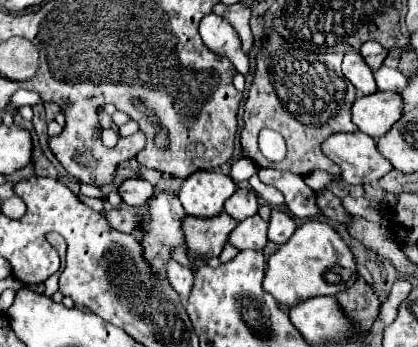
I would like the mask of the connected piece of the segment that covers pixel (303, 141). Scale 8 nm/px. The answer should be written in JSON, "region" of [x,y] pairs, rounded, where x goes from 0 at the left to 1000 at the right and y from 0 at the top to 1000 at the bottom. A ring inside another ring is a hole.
{"region":[[[636,84],[627,107],[627,135],[612,159],[608,233],[593,262],[584,303],[584,378],[579,424],[617,481],[646,481],[665,493],[699,493],[708,504],[742,504],[756,487],[770,487],[794,504],[794,522],[818,522],[809,476],[770,447],[766,418],[780,395],[809,378],[852,378],[856,366],[837,343],[837,308],[852,285],[847,245],[823,228],[813,182],[813,153],[742,153],[703,124],[684,118],[670,95]],[[646,366],[684,401],[689,441],[679,464],[641,464],[617,429],[617,383]]]}

